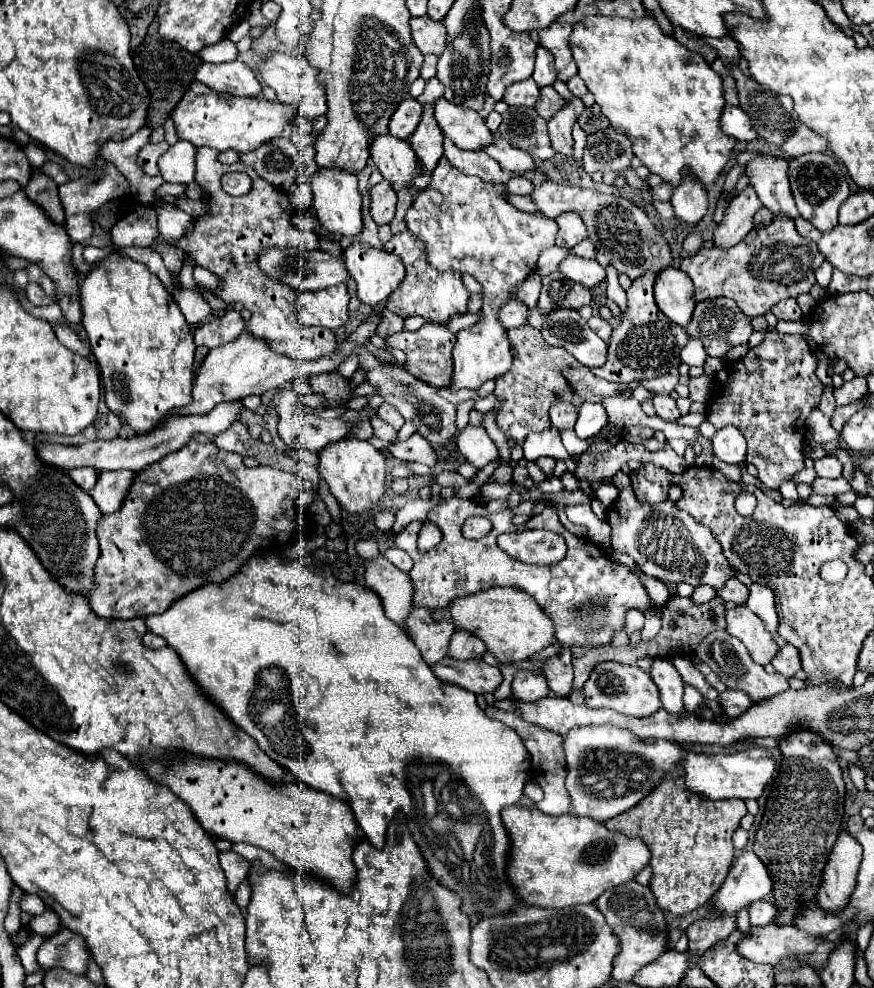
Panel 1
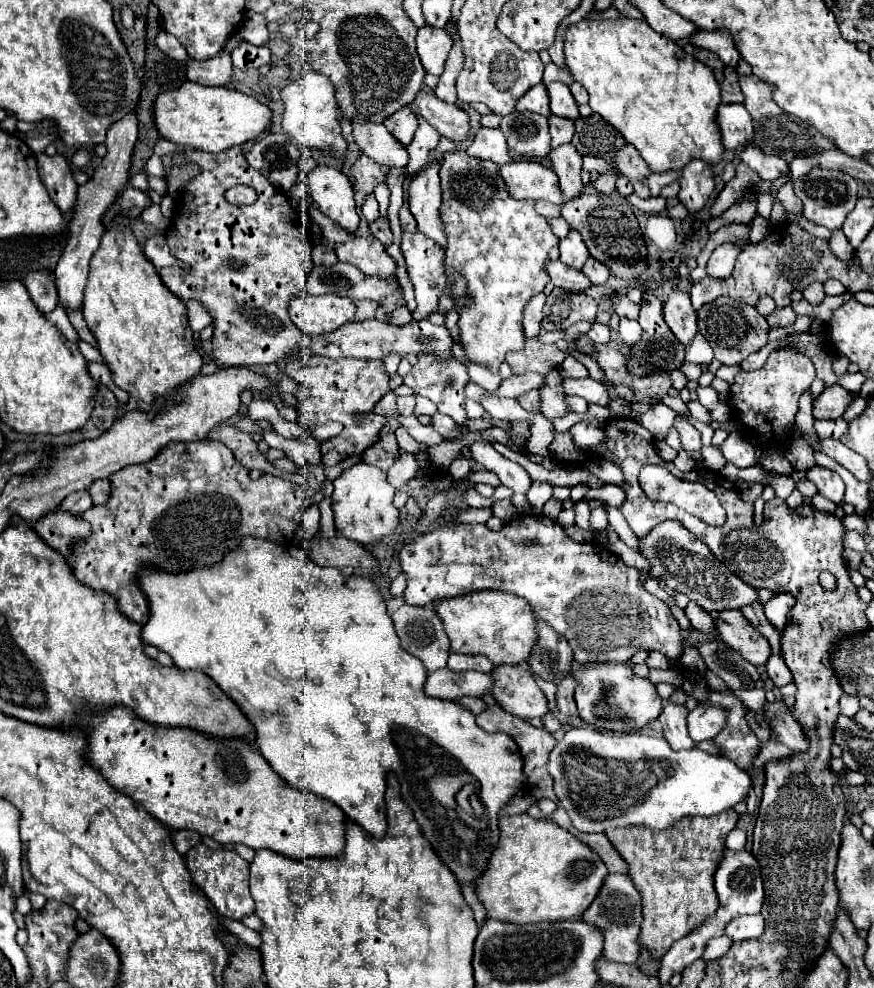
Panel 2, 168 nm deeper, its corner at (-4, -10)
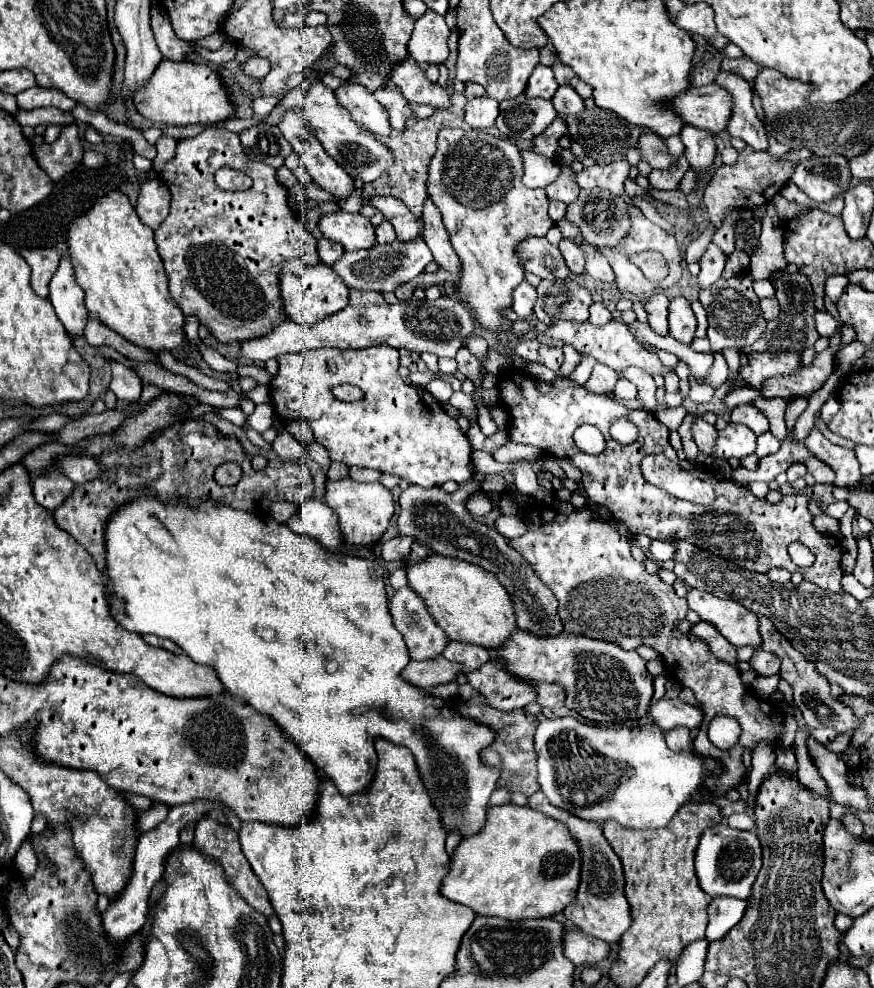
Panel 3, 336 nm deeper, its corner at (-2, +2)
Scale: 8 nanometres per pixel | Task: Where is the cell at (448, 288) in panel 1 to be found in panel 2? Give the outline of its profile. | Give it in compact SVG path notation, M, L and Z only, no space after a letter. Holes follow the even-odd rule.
M403 232L401 252L405 256L407 274L409 274L411 282L413 282L413 288L415 288L417 308L413 312L413 320L425 320L425 318L429 318L431 312L437 312L437 300L445 292L447 294L455 292L455 296L463 296L465 280L461 276L455 276L453 280L447 278L447 274L445 274L445 252L435 240L431 240L429 236L423 236L421 232L411 232L411 234Z

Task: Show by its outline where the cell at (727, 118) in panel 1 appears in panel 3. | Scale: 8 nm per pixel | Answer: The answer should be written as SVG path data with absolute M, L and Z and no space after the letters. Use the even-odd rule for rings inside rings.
M719 84L705 88L689 88L675 100L677 114L695 128L713 132L713 136L727 130L733 114L733 96Z

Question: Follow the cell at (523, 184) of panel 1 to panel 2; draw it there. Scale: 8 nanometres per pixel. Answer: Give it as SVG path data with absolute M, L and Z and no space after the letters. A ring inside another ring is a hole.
M537 200L535 202L535 210L545 216L545 218L561 218L561 212L559 212L559 206L557 204L547 204L543 200Z

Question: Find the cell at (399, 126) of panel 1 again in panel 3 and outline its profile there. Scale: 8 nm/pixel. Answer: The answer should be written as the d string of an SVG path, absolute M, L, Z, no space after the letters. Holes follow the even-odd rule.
M381 88L375 94L375 100L389 112L393 130L403 130L405 122L413 116L409 102L401 96L401 92L397 92L397 88Z

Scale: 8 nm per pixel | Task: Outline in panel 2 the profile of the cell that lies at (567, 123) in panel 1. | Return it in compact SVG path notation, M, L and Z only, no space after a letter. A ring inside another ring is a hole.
M563 144L549 154L553 162L553 170L559 176L559 188L563 200L573 200L581 196L583 182L581 182L581 154L575 150L573 144Z

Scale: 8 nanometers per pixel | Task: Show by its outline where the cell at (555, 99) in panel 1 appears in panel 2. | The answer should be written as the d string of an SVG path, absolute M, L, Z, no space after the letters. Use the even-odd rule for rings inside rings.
M549 116L549 134L551 134L551 146L557 148L559 144L567 144L573 138L575 132L575 124L571 120L559 118L559 116Z

